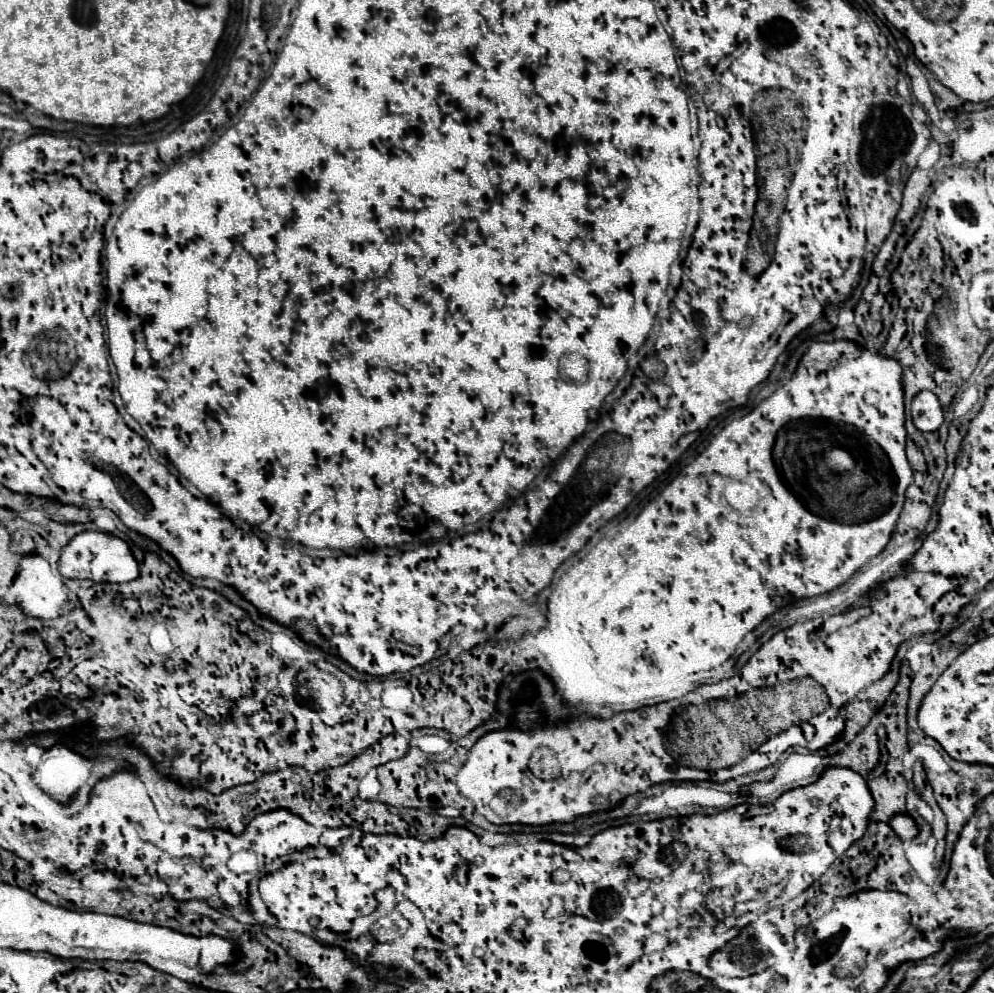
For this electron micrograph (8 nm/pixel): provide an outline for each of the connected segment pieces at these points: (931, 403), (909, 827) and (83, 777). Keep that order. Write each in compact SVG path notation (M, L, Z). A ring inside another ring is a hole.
M921 391L911 405L913 423L921 431L937 431L943 423L943 409L931 391Z
M899 813L897 817L893 817L891 825L893 825L893 831L899 835L899 839L903 839L903 841L915 839L917 833L919 833L915 821L913 821L909 815L901 815L901 813Z
M57 743L41 753L39 767L33 775L33 781L55 793L65 793L67 789L81 789L91 775L93 761L65 743Z

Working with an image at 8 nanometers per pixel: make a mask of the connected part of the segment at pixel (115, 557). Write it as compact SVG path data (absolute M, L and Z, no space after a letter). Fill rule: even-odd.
M83 531L71 539L61 555L61 575L67 579L91 579L101 583L127 583L139 577L139 563L133 557L129 545L109 533Z

